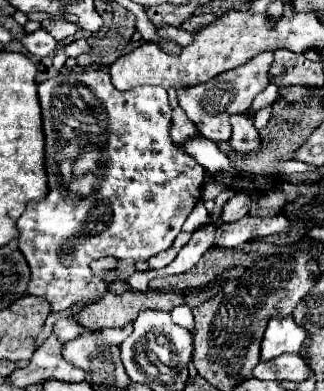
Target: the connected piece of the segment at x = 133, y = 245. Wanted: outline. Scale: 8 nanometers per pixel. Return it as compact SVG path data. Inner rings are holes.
M86 69L84 85L78 83L78 79L72 81L70 75L72 73L62 73L38 83L50 193L42 201L28 203L26 211L18 219L18 247L32 273L28 293L48 299L52 311L64 311L78 301L86 301L90 297L100 299L104 295L108 285L100 275L90 273L90 263L94 259L108 255L116 257L120 261L120 273L128 277L132 275L136 261L148 261L160 251L166 251L182 231L182 223L190 215L192 207L200 201L200 189L206 173L204 167L170 137L172 107L164 87L144 85L142 91L118 91L110 83L110 75L102 69ZM84 177L92 181L84 183Z

